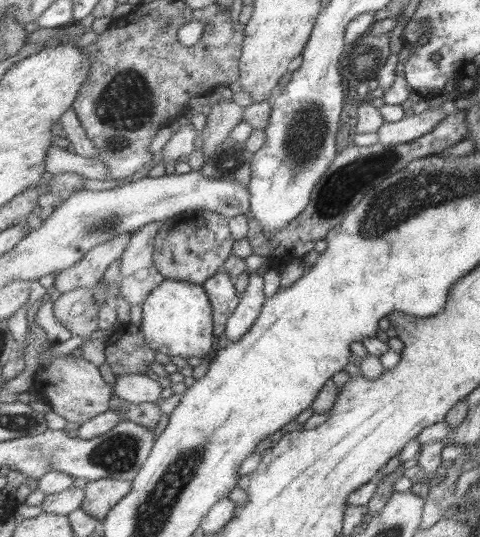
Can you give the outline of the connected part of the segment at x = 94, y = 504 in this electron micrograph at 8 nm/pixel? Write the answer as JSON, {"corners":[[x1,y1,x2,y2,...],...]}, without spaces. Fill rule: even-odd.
{"corners":[[106,478,94,482,88,481,82,508,86,513,104,521,118,501,129,493,131,486,132,483,128,480]]}

